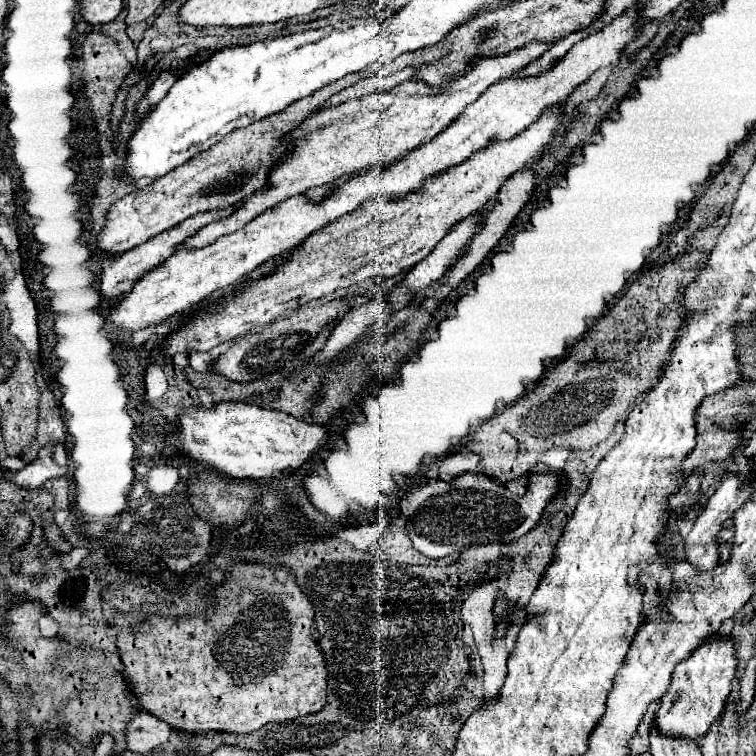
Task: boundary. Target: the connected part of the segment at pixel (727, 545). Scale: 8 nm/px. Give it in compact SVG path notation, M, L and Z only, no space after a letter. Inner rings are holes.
M727 528L725 532L721 532L721 562L729 560L731 548L733 548L733 536L729 534L729 528Z

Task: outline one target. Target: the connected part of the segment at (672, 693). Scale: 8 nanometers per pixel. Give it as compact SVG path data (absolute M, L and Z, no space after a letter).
M711 636L689 660L683 660L677 664L673 672L673 680L665 696L661 698L659 710L657 710L657 730L661 736L667 738L687 738L687 740L699 740L705 736L713 722L723 714L727 696L731 692L731 682L735 678L737 662L735 662L735 648L733 640L725 636Z

